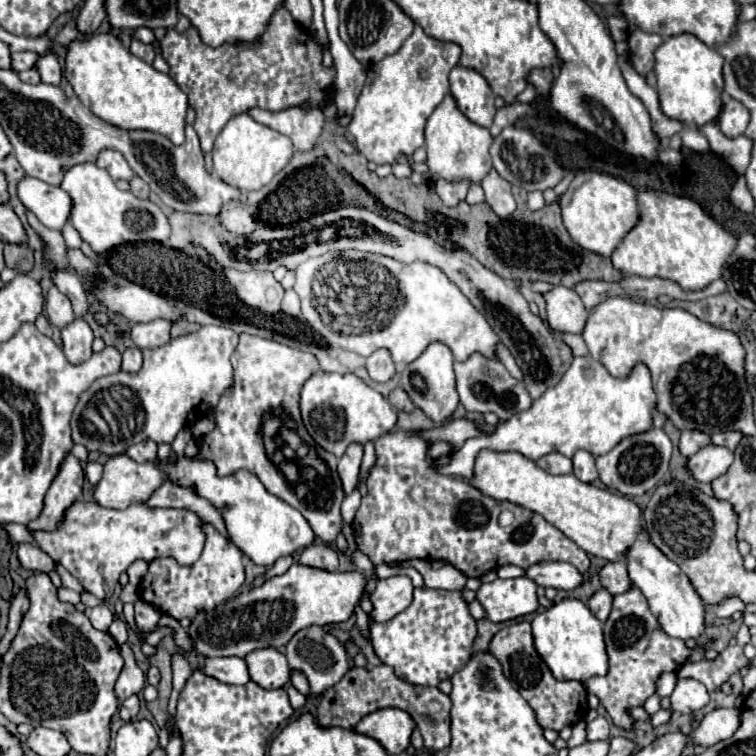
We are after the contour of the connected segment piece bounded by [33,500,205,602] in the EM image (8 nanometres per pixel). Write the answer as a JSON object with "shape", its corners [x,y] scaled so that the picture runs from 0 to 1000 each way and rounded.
{"shape":[[[102,661],[83,690],[70,704],[44,704],[46,717],[73,743],[81,743],[126,791],[139,796],[149,788],[152,772],[181,738],[200,743],[202,738],[229,735],[237,746],[253,746],[269,728],[266,688],[253,675],[237,672],[197,672],[192,667],[173,667],[165,675],[144,675],[128,664]]]}

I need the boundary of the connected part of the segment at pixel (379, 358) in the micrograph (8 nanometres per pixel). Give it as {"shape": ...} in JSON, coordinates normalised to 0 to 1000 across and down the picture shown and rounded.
{"shape":[[[512,463],[493,466],[485,474],[483,487],[485,487],[491,503],[496,503],[496,505],[515,505],[520,500],[520,495],[522,495],[522,481],[520,481],[517,468]]]}

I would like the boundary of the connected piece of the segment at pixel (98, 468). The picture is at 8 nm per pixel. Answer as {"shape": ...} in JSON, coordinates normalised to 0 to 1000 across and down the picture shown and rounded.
{"shape":[[[118,611],[115,619],[112,619],[112,630],[115,635],[120,638],[120,643],[126,643],[131,635],[134,635],[134,627],[136,627],[136,616],[128,614],[128,611]]]}

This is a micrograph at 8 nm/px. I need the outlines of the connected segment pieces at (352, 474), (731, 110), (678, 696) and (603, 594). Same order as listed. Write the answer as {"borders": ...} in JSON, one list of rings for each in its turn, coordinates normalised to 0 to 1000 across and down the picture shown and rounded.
{"borders":[[[[464,587],[459,593],[459,598],[448,606],[448,632],[454,638],[456,653],[464,653],[472,646],[478,606],[480,606],[480,590],[478,587]]],[[[962,130],[956,138],[956,148],[951,153],[951,169],[962,183],[975,183],[985,175],[991,164],[991,153],[988,153],[988,143],[983,143],[983,138],[978,138],[975,132]]],[[[917,897],[896,899],[896,907],[888,918],[888,937],[893,942],[914,944],[933,937],[935,929],[938,929],[938,915],[925,899],[917,899]]],[[[795,778],[792,783],[787,783],[787,786],[782,788],[782,794],[779,794],[776,799],[779,799],[782,810],[784,810],[795,823],[800,823],[800,820],[806,817],[806,812],[808,812],[808,804],[811,804],[811,786],[803,783],[800,778]]]]}

